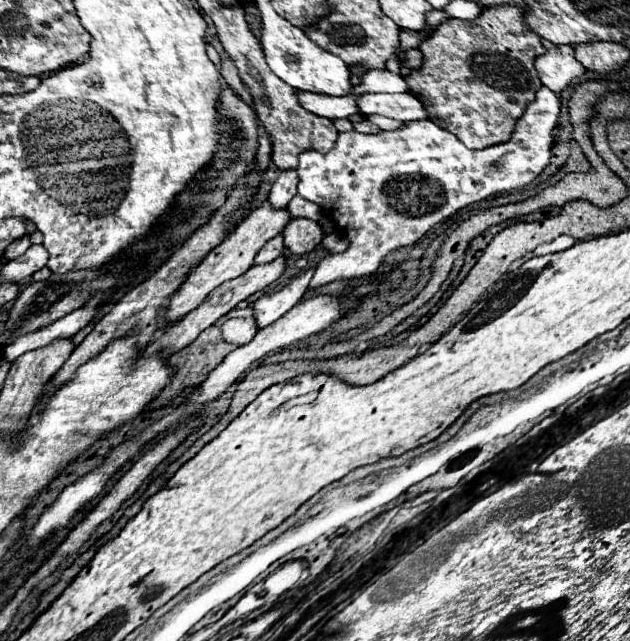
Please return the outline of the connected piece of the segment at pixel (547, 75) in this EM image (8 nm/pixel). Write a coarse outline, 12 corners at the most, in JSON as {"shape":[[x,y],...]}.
{"shape":[[555,45],[535,59],[545,87],[561,93],[585,73],[573,47]]}

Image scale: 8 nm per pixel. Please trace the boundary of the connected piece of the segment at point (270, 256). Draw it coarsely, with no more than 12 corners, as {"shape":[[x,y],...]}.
{"shape":[[283,235],[267,241],[255,263],[269,263],[285,251]]}

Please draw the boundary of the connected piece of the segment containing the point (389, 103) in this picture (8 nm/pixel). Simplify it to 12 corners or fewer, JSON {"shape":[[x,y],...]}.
{"shape":[[367,93],[357,107],[399,121],[429,117],[411,93]]}

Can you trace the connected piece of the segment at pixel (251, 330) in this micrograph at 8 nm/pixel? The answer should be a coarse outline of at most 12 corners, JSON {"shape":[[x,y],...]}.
{"shape":[[225,319],[221,335],[233,345],[255,337],[255,319]]}

